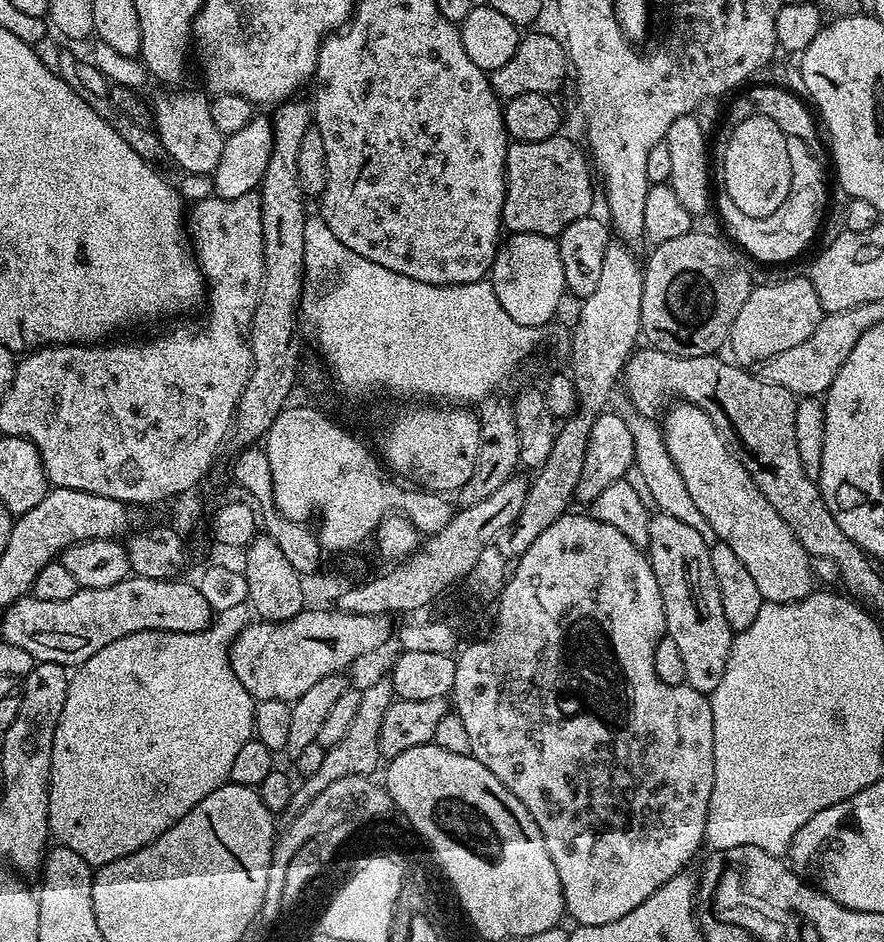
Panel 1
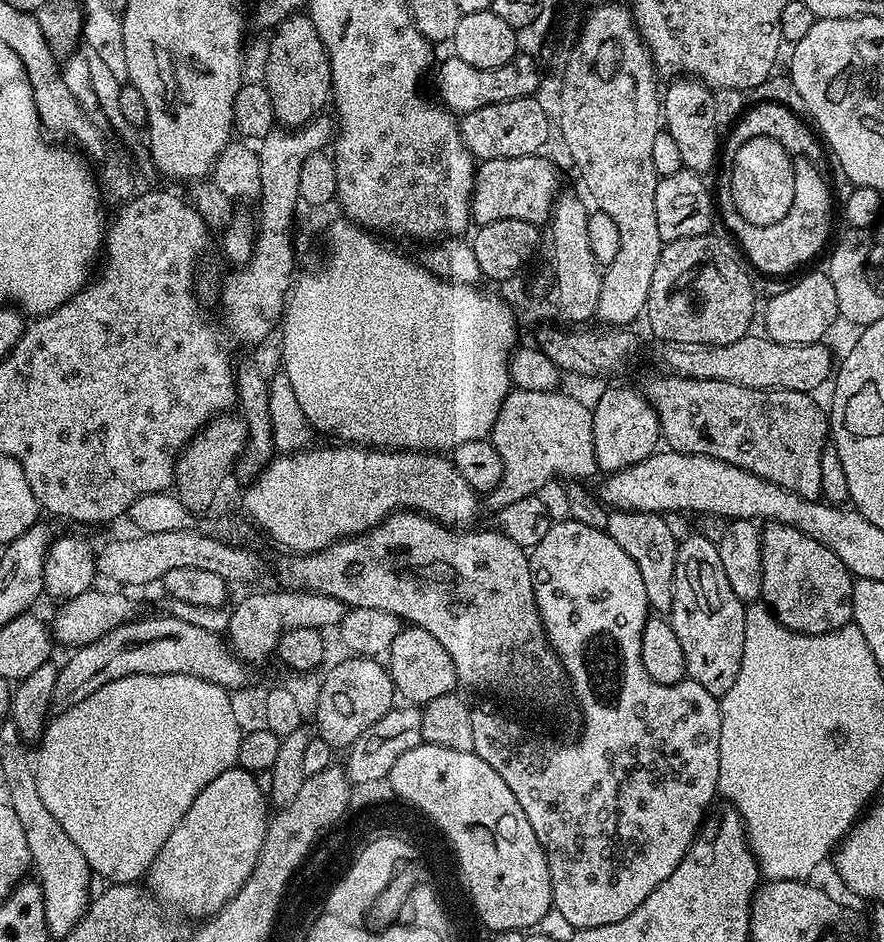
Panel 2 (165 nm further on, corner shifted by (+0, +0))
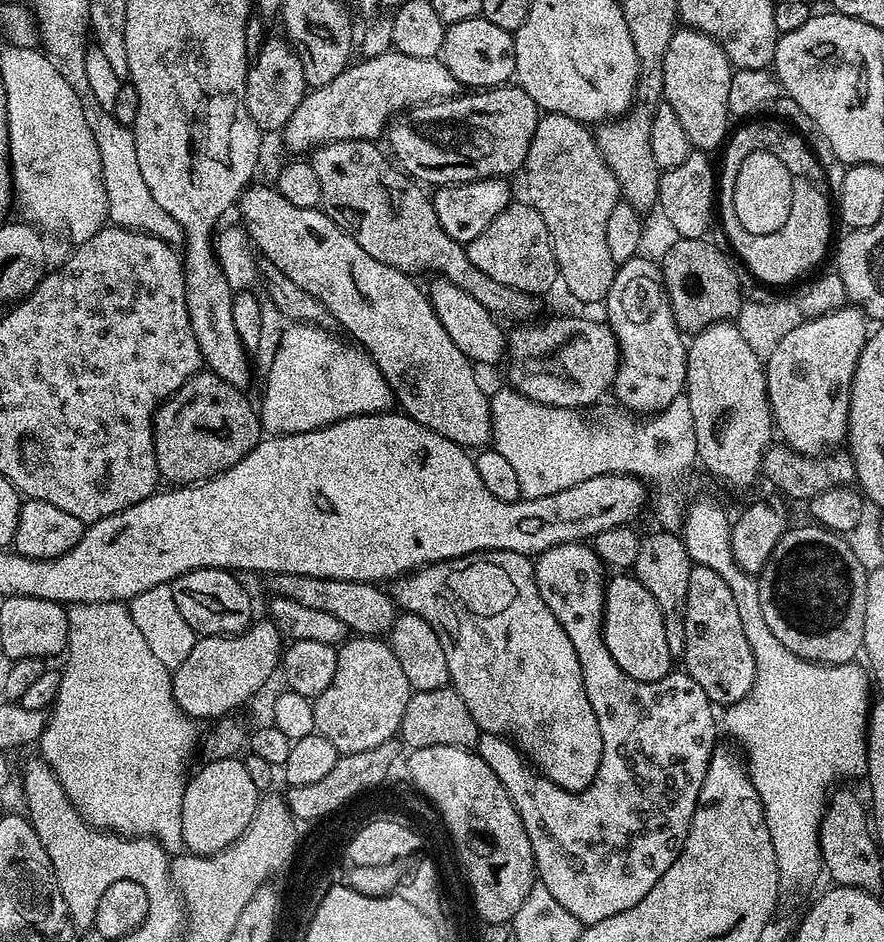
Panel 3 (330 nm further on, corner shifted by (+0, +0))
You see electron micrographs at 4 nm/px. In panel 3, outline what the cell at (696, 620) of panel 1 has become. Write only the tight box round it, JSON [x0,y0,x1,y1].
[682,564,754,706]

